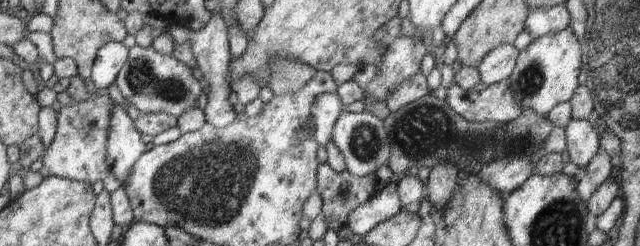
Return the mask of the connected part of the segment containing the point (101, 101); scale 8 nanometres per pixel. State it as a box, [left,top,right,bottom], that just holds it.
[39,94,115,186]

